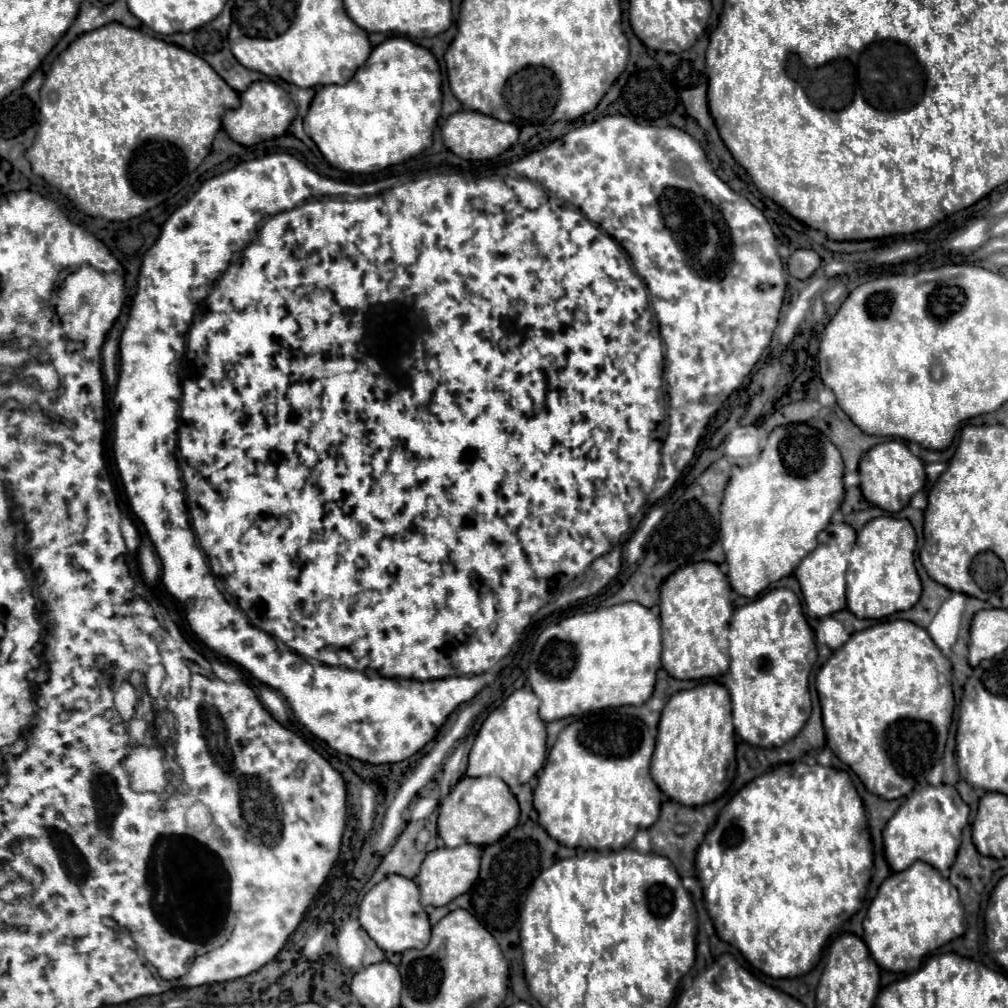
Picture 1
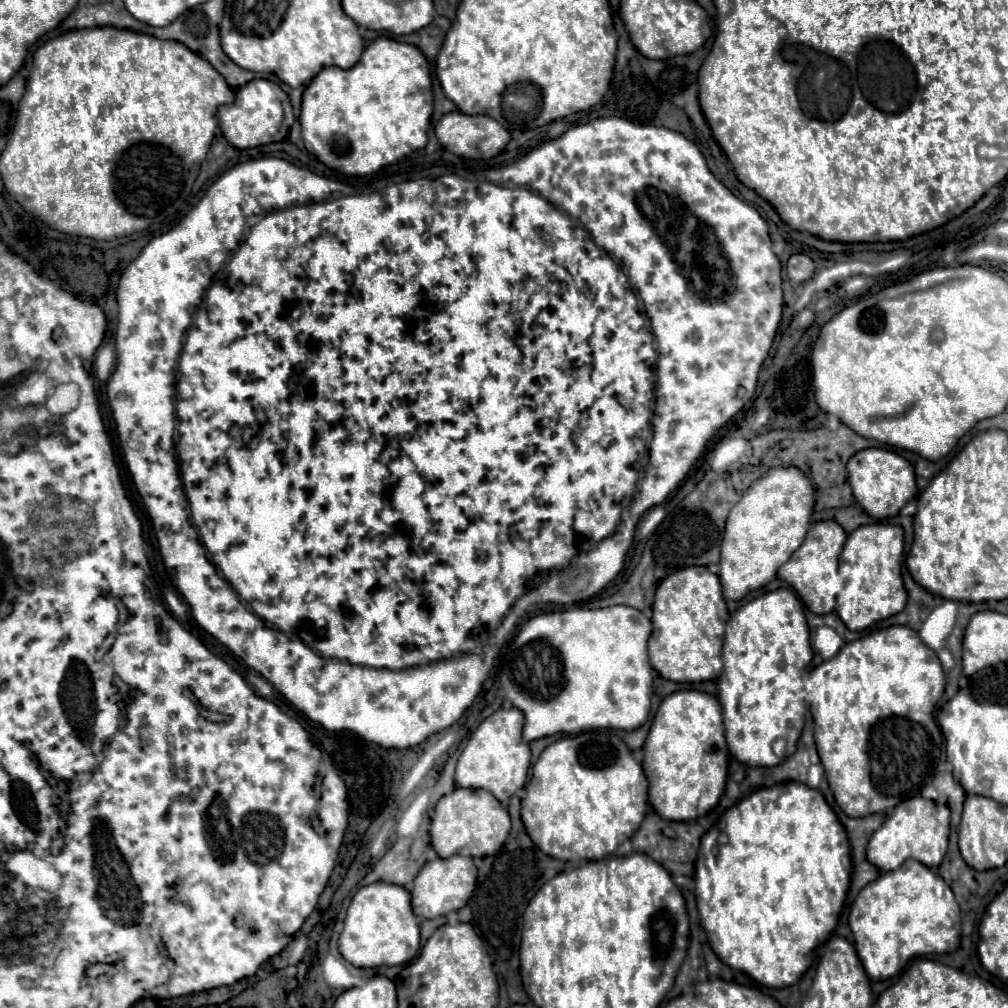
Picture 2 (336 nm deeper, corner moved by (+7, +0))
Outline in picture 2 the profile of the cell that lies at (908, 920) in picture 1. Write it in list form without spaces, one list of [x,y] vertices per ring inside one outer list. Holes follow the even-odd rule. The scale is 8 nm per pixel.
[[[906,860],[897,870],[884,872],[864,886],[848,922],[856,952],[872,982],[900,974],[916,956],[948,954],[960,946],[960,908],[950,886],[916,860]]]

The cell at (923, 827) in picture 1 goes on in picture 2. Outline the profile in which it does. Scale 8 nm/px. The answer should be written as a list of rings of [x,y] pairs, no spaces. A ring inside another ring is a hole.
[[[922,796],[900,802],[888,820],[876,830],[868,842],[868,860],[878,870],[888,872],[902,866],[904,860],[914,858],[928,868],[938,868],[946,850],[948,850],[948,832],[950,832],[950,810]]]

